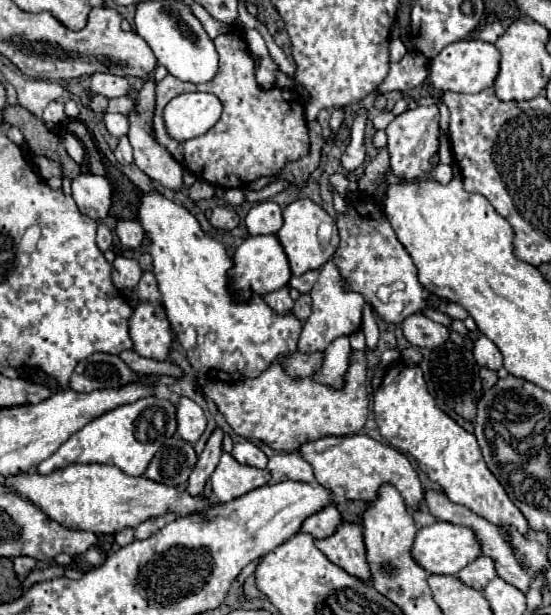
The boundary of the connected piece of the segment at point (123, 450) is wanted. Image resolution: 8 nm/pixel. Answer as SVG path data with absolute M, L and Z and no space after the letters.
M145 397L135 403L121 405L87 423L81 431L71 435L49 459L41 461L37 465L37 473L49 475L73 463L107 463L107 465L117 465L127 475L139 477L145 473L149 461L163 445L163 441L175 433L175 429L177 429L175 405L165 399Z

